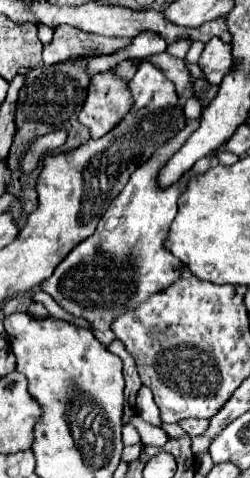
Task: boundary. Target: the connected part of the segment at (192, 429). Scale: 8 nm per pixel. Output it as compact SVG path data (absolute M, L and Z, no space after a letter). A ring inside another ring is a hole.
M184 419L184 421L180 421L178 425L186 431L186 435L196 437L196 435L202 435L202 433L208 429L210 421L208 421L208 419Z

